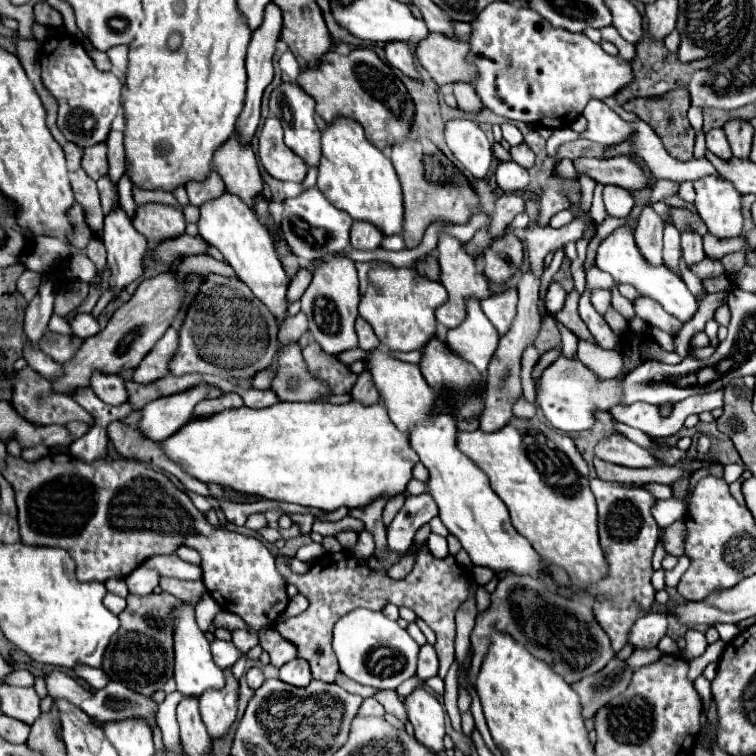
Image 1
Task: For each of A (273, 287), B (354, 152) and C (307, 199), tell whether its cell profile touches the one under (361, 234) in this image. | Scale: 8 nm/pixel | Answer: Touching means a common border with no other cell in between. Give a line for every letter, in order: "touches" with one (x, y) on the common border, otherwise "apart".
A: apart
B: touches (371, 226)
C: touches (349, 234)

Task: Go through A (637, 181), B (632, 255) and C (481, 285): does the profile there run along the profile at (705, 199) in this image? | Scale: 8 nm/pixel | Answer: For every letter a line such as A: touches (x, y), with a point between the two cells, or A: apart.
A: apart
B: apart
C: apart

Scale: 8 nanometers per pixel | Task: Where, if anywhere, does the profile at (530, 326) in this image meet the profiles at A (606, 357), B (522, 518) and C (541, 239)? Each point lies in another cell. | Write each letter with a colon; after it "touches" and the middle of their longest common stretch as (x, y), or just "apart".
A: apart
B: touches (498, 430)
C: touches (534, 276)

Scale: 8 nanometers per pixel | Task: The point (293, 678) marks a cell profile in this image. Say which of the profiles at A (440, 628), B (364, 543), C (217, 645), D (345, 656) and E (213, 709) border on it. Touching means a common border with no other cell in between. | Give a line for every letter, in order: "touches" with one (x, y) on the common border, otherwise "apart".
A: touches (308, 665)
B: apart
C: apart
D: apart
E: apart

